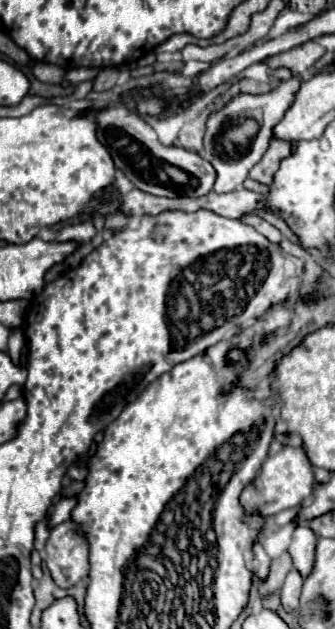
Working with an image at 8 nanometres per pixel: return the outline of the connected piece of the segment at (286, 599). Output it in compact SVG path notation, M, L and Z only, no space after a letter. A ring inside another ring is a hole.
M291 569L281 589L281 605L285 607L285 611L295 611L299 607L301 587L303 587L303 577L299 575L299 571Z

